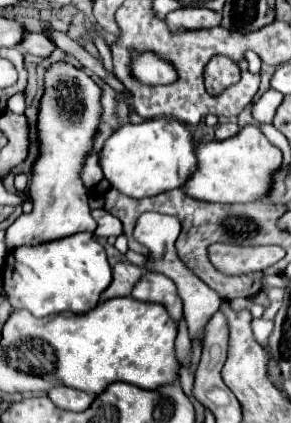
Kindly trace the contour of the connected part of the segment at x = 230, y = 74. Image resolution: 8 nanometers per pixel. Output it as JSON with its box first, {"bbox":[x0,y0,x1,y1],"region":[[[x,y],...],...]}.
{"bbox":[207,57,239,95],"region":[[[213,57],[207,65],[207,93],[209,95],[219,95],[223,93],[229,85],[235,85],[239,81],[239,67],[235,61],[231,61],[229,57]]]}

